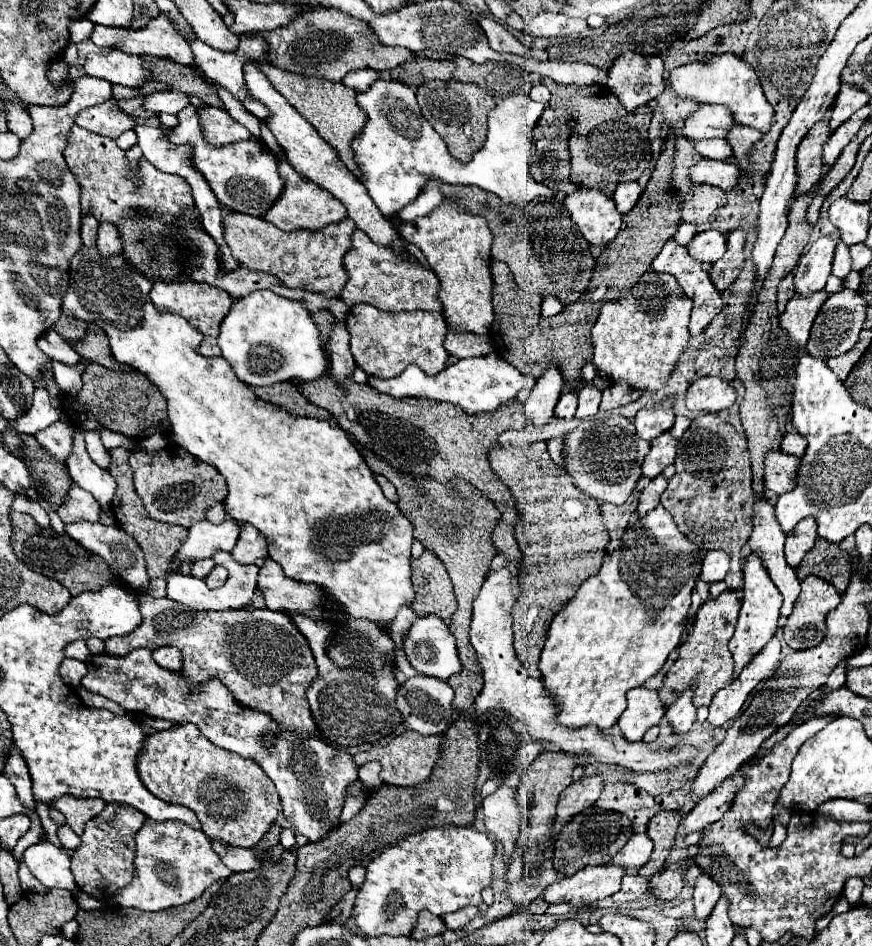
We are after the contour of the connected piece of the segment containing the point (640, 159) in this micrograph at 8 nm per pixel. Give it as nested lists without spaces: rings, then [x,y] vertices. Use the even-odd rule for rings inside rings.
[[[549,82],[547,86],[551,90],[549,106],[565,108],[575,118],[573,136],[569,140],[571,182],[613,196],[621,180],[639,180],[651,162],[651,144],[647,132],[653,118],[653,108],[643,106],[637,112],[627,112],[625,108],[621,108],[619,98],[613,96],[607,86],[599,84],[559,86],[555,82]]]

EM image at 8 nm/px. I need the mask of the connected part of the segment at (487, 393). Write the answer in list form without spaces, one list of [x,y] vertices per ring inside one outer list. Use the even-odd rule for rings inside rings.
[[[495,352],[481,356],[481,358],[465,358],[457,364],[441,370],[441,374],[427,376],[419,366],[411,364],[407,370],[403,370],[395,378],[369,377],[368,384],[371,387],[389,394],[393,398],[431,398],[439,402],[451,402],[461,406],[467,414],[481,414],[497,410],[503,402],[515,400],[521,388],[531,388],[537,380],[529,374],[521,374],[517,368],[513,368],[509,362],[499,358]],[[375,380],[375,382],[373,382]]]

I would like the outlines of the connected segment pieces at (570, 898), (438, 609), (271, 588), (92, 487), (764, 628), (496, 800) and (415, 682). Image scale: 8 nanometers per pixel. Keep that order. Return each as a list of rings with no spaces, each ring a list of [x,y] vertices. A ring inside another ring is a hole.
[[[605,864],[605,866],[587,866],[569,878],[561,878],[559,882],[547,886],[543,890],[543,900],[547,904],[573,904],[573,906],[589,906],[607,896],[613,896],[621,878],[627,874],[625,868]]]
[[[425,550],[421,558],[411,562],[413,570],[413,590],[415,590],[415,602],[413,602],[413,612],[417,616],[433,614],[439,618],[449,618],[457,610],[453,586],[449,580],[449,574],[441,560]]]
[[[265,558],[265,564],[259,568],[257,588],[263,592],[269,610],[311,612],[319,602],[325,600],[321,588],[289,580],[281,566],[271,558]]]
[[[75,430],[73,434],[73,452],[69,454],[65,464],[73,482],[83,490],[87,490],[89,494],[93,494],[93,498],[101,504],[101,508],[107,510],[115,494],[115,482],[107,470],[99,468],[89,458],[81,430]]]
[[[753,552],[751,556],[745,558],[743,562],[743,602],[741,602],[741,612],[739,612],[739,622],[735,626],[735,634],[729,640],[729,650],[733,654],[735,660],[735,676],[737,678],[741,674],[741,670],[749,664],[749,660],[753,660],[755,654],[759,654],[765,644],[773,638],[775,630],[777,630],[777,620],[779,620],[779,610],[781,610],[781,594],[777,590],[777,586],[771,582],[767,570],[761,566],[761,558],[757,556],[757,552]]]
[[[499,786],[483,800],[483,814],[487,830],[501,840],[505,850],[503,858],[509,864],[521,832],[521,818],[525,818],[525,808],[517,802],[517,788]]]
[[[423,674],[409,678],[397,692],[399,712],[403,714],[409,728],[419,732],[419,734],[439,734],[439,736],[443,736],[453,722],[451,702],[453,702],[453,688],[449,688],[447,682],[441,682],[437,678],[429,678],[429,676],[423,676]]]

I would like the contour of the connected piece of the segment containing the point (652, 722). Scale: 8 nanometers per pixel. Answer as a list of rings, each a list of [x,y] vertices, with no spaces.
[[[633,688],[627,694],[627,708],[619,718],[621,734],[629,742],[641,742],[645,732],[651,726],[657,726],[665,714],[665,706],[661,706],[659,692],[647,688]]]

